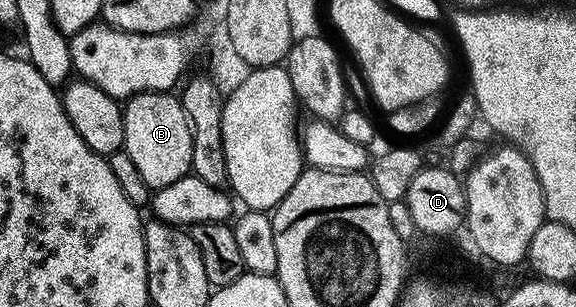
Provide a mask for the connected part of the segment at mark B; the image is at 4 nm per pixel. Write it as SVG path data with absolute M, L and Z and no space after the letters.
M148 92L131 96L123 106L123 123L123 150L129 160L133 160L137 172L141 172L141 180L145 180L152 191L165 188L173 184L173 180L181 180L191 173L193 136L183 111L183 103L174 93Z

